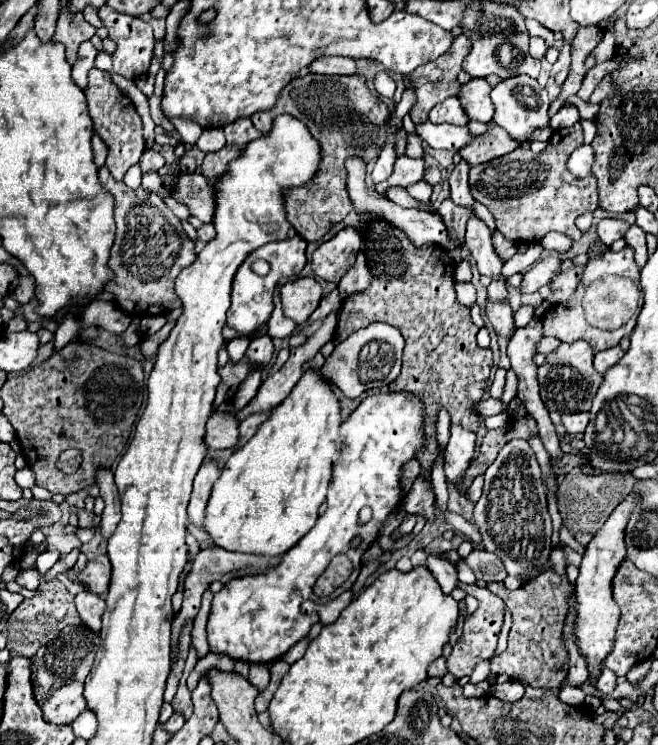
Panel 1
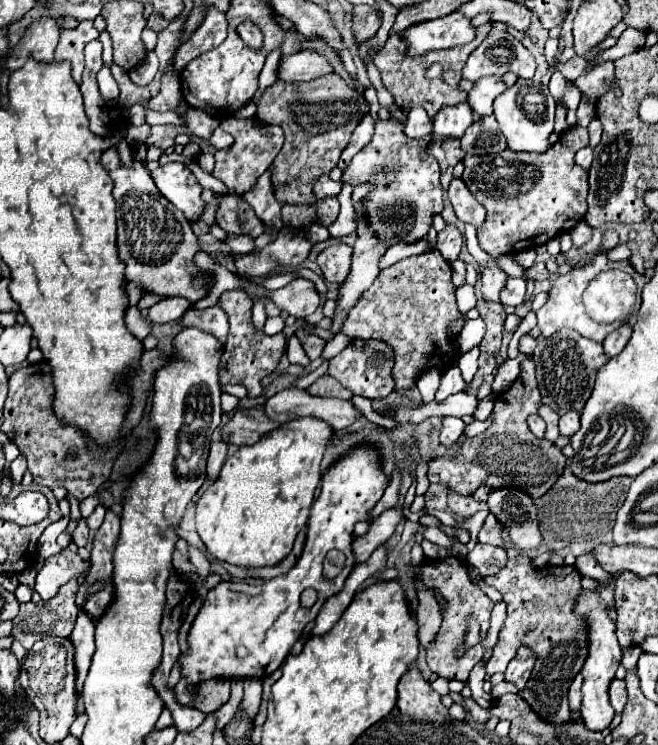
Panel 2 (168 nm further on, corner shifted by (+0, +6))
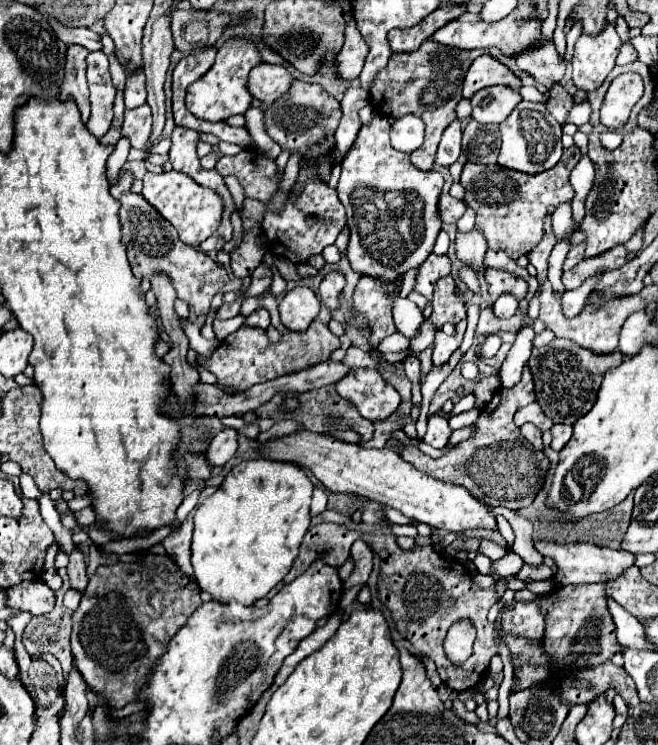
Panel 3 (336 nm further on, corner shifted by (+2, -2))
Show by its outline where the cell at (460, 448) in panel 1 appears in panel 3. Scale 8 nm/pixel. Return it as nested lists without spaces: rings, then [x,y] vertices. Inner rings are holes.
[[[430,416],[428,418],[428,432],[424,436],[424,442],[434,448],[444,448],[452,436],[452,428],[448,426],[448,420],[442,416]]]

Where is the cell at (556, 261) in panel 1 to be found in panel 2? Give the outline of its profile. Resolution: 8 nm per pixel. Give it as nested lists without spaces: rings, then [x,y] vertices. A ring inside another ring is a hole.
[[[508,278],[506,286],[500,292],[502,306],[520,306],[526,294],[526,280],[524,278]]]

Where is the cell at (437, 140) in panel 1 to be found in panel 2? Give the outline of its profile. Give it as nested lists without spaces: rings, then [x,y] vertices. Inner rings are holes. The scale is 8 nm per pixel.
[[[412,108],[408,112],[406,124],[404,124],[404,134],[408,138],[422,138],[432,134],[432,120],[426,116],[422,108]]]

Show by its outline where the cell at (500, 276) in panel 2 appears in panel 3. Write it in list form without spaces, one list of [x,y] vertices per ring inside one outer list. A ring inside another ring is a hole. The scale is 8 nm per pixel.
[[[476,228],[468,234],[458,232],[458,236],[456,236],[456,256],[466,266],[474,268],[476,272],[484,272],[484,268],[486,268],[486,264],[484,264],[486,250],[488,250],[486,240]]]

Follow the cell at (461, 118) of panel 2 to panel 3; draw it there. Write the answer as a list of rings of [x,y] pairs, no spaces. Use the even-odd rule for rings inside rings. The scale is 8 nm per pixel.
[[[454,120],[442,134],[438,152],[436,152],[436,164],[450,166],[460,156],[460,138],[462,138],[462,126],[460,120]]]

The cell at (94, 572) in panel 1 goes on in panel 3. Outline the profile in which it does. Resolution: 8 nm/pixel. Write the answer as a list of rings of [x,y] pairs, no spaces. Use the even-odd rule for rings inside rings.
[[[26,580],[24,584],[8,588],[8,606],[28,610],[30,614],[48,614],[56,604],[54,590],[42,580]]]

